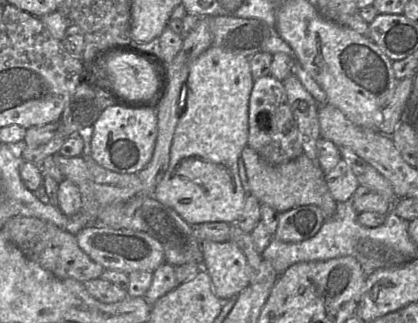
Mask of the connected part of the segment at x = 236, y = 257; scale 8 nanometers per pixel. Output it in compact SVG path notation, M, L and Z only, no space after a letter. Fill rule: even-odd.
M201 242L202 269L211 277L219 299L237 296L252 283L252 268L241 249L233 242Z

